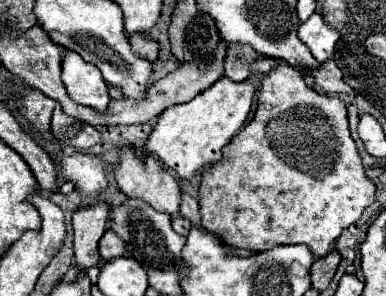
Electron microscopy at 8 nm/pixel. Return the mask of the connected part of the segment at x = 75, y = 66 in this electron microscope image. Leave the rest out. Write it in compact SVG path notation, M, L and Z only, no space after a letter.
M68 50L62 58L62 82L74 102L86 104L100 112L108 108L108 86L100 70L84 62L84 58L72 50Z

